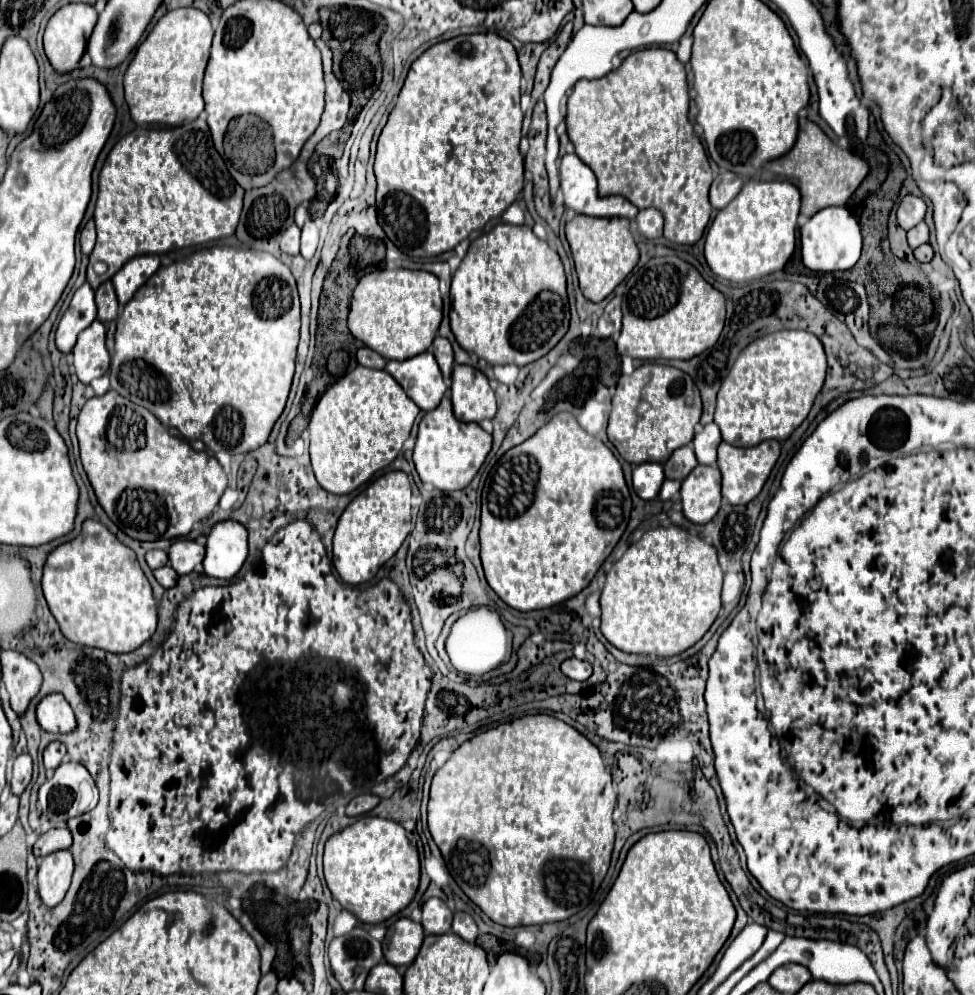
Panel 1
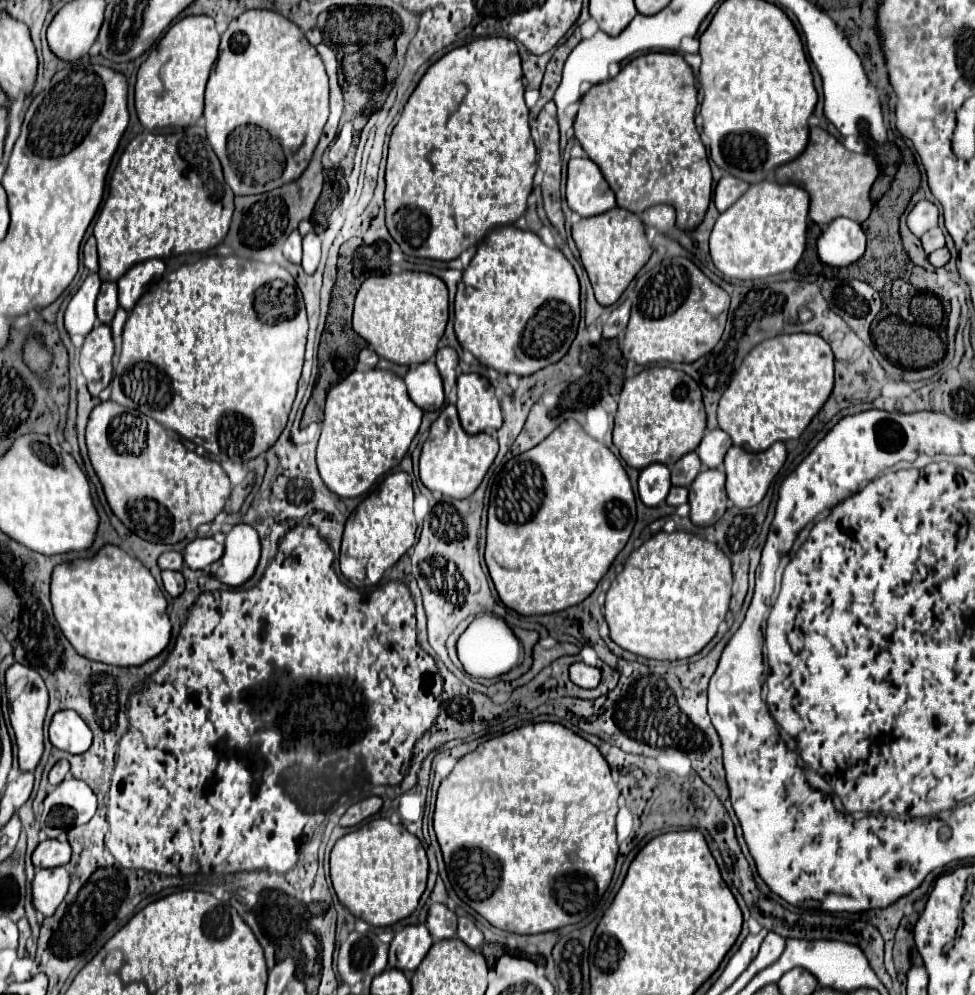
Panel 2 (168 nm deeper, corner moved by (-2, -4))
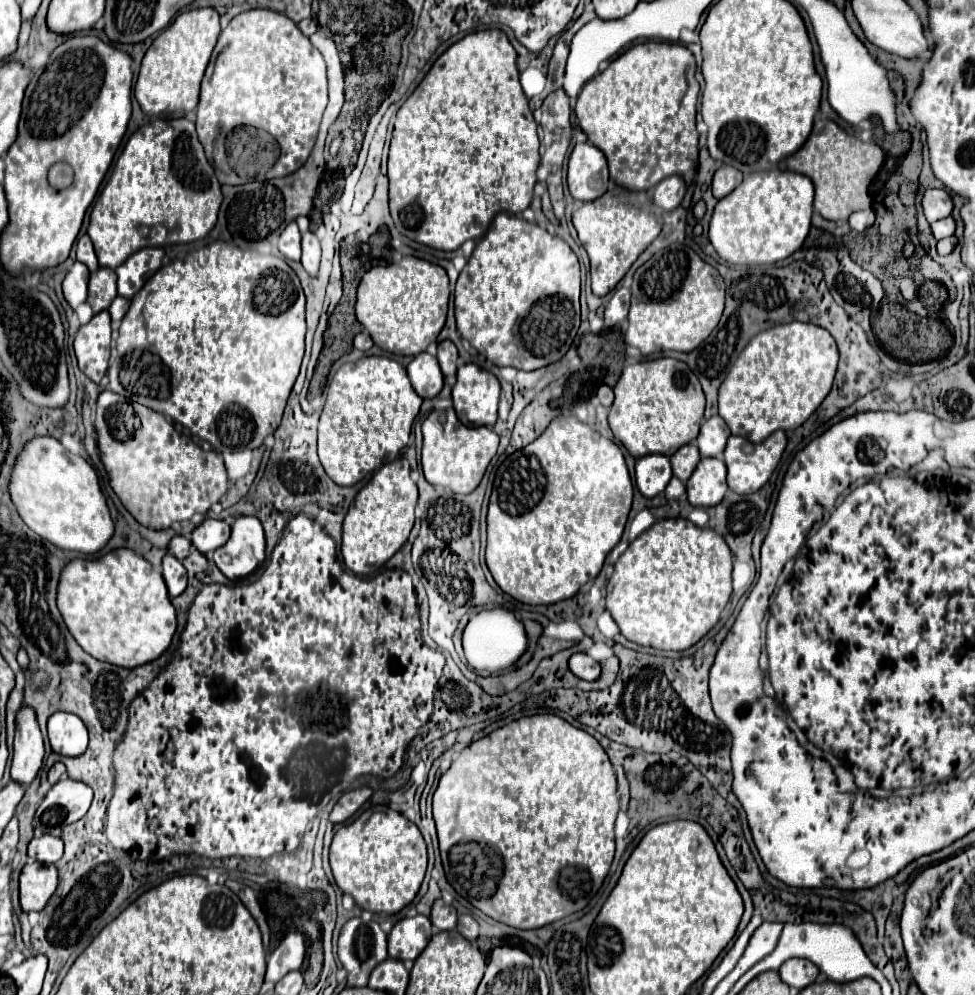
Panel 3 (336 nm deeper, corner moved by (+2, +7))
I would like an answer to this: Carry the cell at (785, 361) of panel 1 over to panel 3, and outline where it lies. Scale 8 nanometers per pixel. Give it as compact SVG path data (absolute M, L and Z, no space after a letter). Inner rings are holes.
M800 321L770 327L750 339L750 343L744 347L734 367L730 369L728 377L720 385L718 415L726 421L732 435L746 437L752 443L764 441L768 435L772 435L778 429L782 431L796 429L816 411L816 407L830 393L836 365L838 365L836 341L826 329L814 323L800 323Z

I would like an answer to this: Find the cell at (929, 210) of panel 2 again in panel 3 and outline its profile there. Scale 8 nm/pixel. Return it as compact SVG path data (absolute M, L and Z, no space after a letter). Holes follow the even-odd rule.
M928 189L922 197L922 211L928 223L934 223L952 213L952 199L946 189Z

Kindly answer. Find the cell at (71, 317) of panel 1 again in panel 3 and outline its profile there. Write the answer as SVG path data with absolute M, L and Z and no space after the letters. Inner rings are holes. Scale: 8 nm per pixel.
M76 261L74 267L68 271L62 287L64 287L64 297L66 297L66 301L72 309L76 309L78 305L82 305L86 301L86 297L88 297L88 277L90 277L90 271L80 261Z

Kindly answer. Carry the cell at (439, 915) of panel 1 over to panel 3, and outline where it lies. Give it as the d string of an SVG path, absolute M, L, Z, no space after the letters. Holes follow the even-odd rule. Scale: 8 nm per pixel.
M436 899L432 905L432 913L430 913L430 921L436 929L440 931L450 931L456 927L456 919L458 913L452 905L446 905L442 899Z

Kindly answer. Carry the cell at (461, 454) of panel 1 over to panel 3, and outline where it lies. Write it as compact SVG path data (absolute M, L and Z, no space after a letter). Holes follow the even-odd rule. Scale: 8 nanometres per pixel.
M454 409L432 411L422 423L422 469L432 485L442 485L454 493L472 493L484 477L484 471L498 449L498 435L490 427L466 427L458 421Z

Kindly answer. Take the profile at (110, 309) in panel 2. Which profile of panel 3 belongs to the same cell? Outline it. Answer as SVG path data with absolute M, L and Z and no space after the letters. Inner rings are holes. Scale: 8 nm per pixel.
M106 267L96 269L90 275L90 283L88 283L88 303L94 309L94 313L108 309L116 295L118 295L116 293L116 273Z

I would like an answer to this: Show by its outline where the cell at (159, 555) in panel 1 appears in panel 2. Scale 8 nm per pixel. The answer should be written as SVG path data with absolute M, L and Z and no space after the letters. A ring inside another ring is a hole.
M164 552L164 554L160 556L158 564L160 564L162 570L182 570L184 558L182 558L180 552Z

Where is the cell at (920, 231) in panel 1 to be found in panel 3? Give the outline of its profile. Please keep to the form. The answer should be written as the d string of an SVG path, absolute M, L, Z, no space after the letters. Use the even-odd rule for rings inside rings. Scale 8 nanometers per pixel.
M946 217L946 219L934 221L934 223L930 225L930 229L932 229L932 235L934 235L934 239L952 237L952 235L954 235L954 219L952 219L952 217Z

